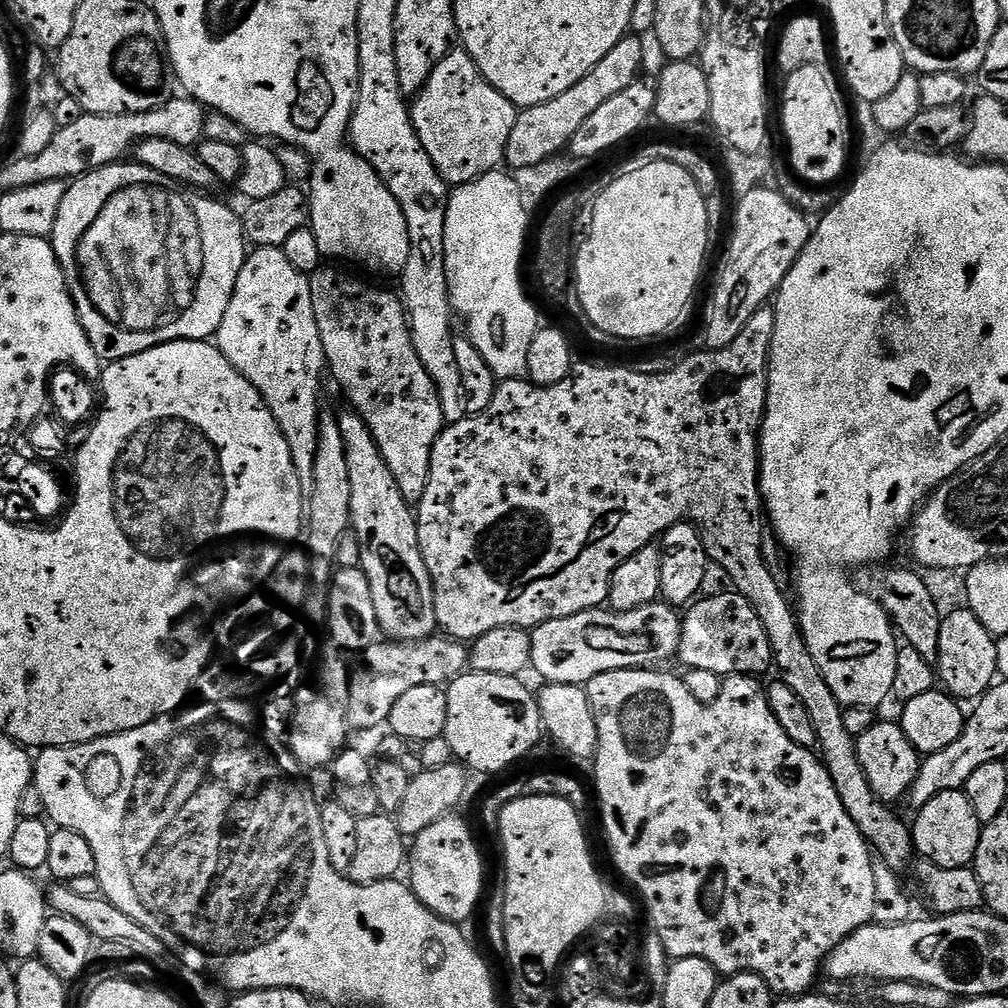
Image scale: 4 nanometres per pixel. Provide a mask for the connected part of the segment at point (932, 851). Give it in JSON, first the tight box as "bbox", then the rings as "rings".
{"bbox":[910,791,982,868],"rings":[[[964,791],[938,794],[915,815],[916,821],[913,819],[910,824],[912,842],[915,851],[919,855],[921,852],[927,863],[936,864],[939,868],[967,868],[975,861],[982,825]]]}

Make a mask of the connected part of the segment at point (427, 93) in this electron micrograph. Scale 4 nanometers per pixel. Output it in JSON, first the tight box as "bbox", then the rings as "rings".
{"bbox":[411,50,518,185],"rings":[[[453,50],[430,74],[426,86],[411,101],[412,125],[426,150],[430,154],[430,162],[440,172],[443,180],[449,185],[465,184],[485,176],[488,172],[495,172],[505,163],[504,151],[506,142],[510,142],[510,133],[514,131],[514,122],[518,115],[515,104],[504,97],[478,70],[470,54],[463,50]]]}

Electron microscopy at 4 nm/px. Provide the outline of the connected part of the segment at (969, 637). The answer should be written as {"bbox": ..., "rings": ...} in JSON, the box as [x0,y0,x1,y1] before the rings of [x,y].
{"bbox":[938,606,997,702],"rings":[[[960,606],[957,612],[943,617],[940,622],[940,659],[938,661],[938,680],[949,696],[961,702],[975,701],[992,687],[997,679],[996,640],[974,618],[967,606]]]}

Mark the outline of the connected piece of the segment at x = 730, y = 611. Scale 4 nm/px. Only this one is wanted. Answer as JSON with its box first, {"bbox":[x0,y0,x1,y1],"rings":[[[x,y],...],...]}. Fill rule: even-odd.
{"bbox":[676,590,773,678],"rings":[[[735,590],[727,591],[697,599],[683,613],[676,656],[685,669],[711,670],[721,678],[756,676],[773,667],[768,635],[751,602]]]}

